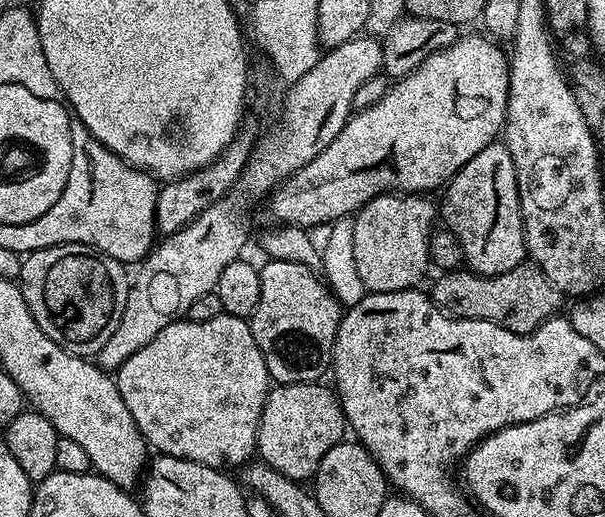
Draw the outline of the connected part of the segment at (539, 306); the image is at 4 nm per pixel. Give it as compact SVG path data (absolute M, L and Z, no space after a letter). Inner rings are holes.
M524 260L517 264L517 268L509 268L509 272L500 274L476 274L460 268L438 276L435 287L429 290L432 303L456 318L489 320L514 334L531 334L538 326L556 317L565 302L564 294L530 260Z

